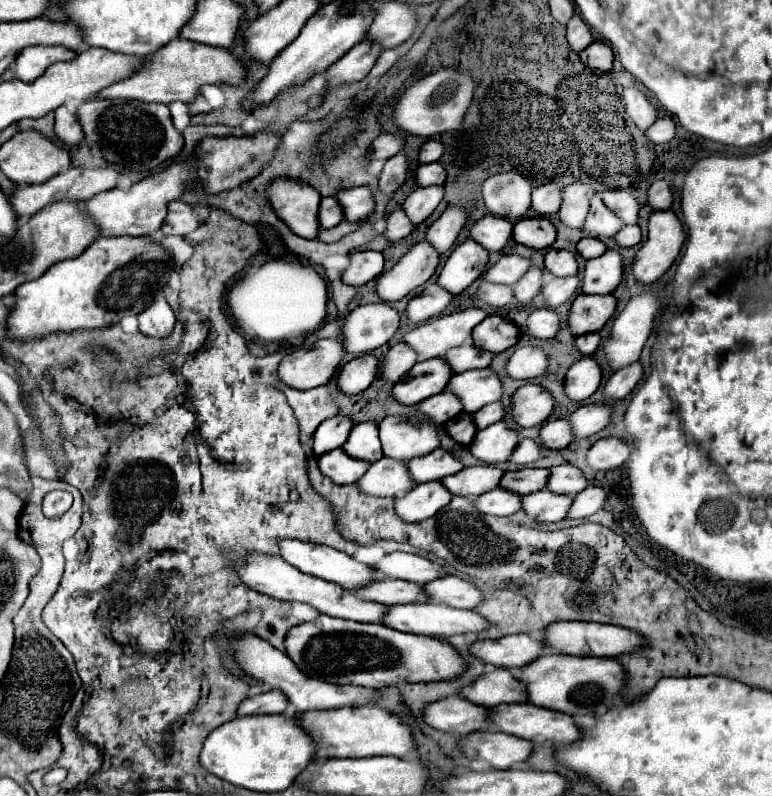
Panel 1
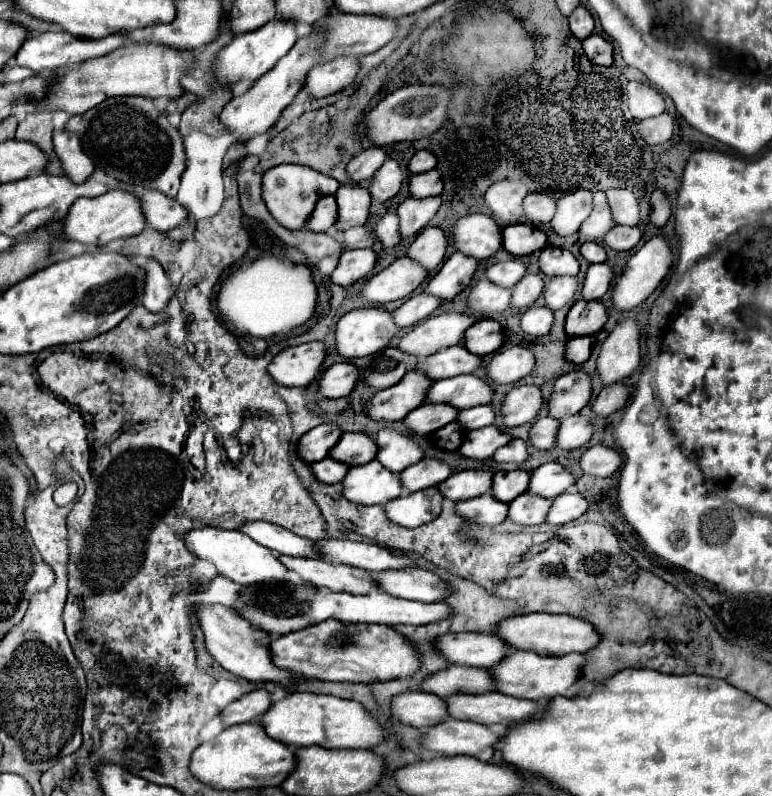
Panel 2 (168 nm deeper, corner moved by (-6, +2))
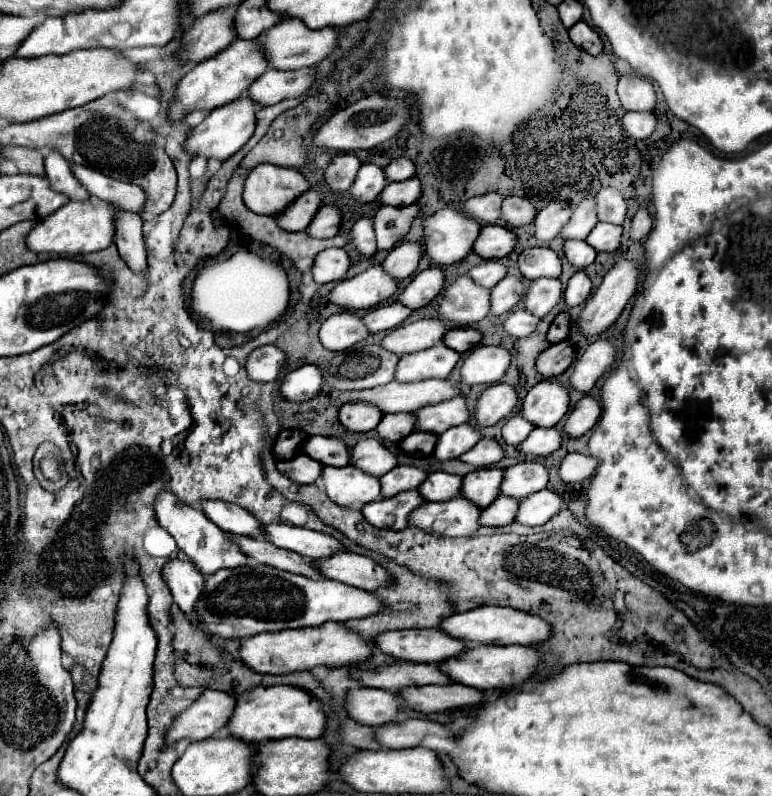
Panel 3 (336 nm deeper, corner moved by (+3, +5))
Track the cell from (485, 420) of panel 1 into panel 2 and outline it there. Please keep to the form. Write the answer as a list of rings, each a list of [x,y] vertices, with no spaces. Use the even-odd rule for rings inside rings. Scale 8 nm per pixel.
[[[479,405],[479,407],[471,407],[471,409],[461,409],[455,421],[461,427],[465,427],[465,431],[471,431],[471,429],[491,425],[493,419],[495,419],[493,407],[491,405]]]

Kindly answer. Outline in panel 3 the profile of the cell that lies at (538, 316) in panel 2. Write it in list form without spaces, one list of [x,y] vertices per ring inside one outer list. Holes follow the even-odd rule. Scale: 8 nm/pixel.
[[[514,310],[506,320],[504,320],[504,330],[510,334],[510,336],[516,336],[516,338],[524,338],[528,334],[534,332],[538,324],[538,318],[536,316],[530,316],[530,312],[526,310]]]

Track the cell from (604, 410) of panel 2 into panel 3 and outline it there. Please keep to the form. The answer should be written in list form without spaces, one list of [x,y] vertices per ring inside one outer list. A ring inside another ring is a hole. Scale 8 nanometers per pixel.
[[[586,394],[576,404],[576,408],[572,410],[572,414],[568,416],[566,426],[564,426],[564,434],[570,436],[570,438],[578,438],[578,436],[586,434],[598,422],[600,410],[602,410],[600,408],[600,402],[596,398],[592,398],[590,394]]]

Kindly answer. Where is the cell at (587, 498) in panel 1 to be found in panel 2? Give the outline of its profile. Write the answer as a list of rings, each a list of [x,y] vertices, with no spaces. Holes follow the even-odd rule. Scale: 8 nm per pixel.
[[[575,491],[561,493],[553,499],[553,505],[545,517],[545,523],[561,527],[565,523],[579,519],[587,511],[587,507],[589,507],[589,501],[583,495],[579,495]]]

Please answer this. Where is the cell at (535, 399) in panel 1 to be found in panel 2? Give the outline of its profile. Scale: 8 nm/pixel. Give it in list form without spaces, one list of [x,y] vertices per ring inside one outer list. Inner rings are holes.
[[[517,385],[513,387],[503,403],[501,403],[501,417],[505,427],[517,427],[535,419],[543,405],[541,391],[535,385]]]

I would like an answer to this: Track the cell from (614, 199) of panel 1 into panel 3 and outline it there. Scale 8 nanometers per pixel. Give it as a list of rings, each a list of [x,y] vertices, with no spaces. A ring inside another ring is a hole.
[[[602,188],[596,194],[598,202],[598,220],[610,224],[622,224],[626,216],[626,200],[616,188]]]

